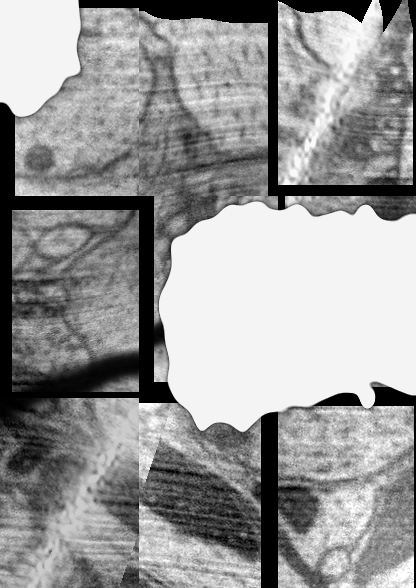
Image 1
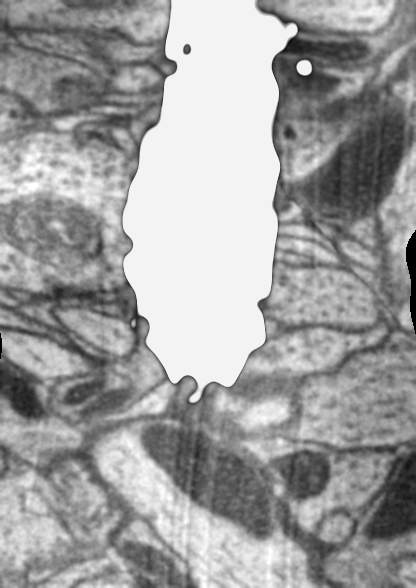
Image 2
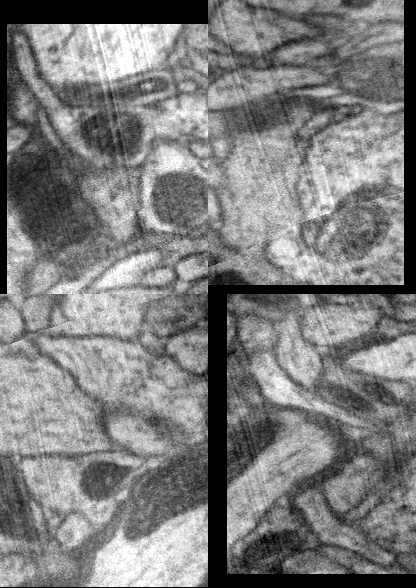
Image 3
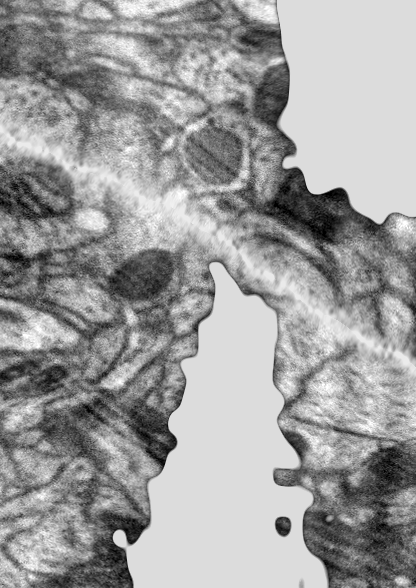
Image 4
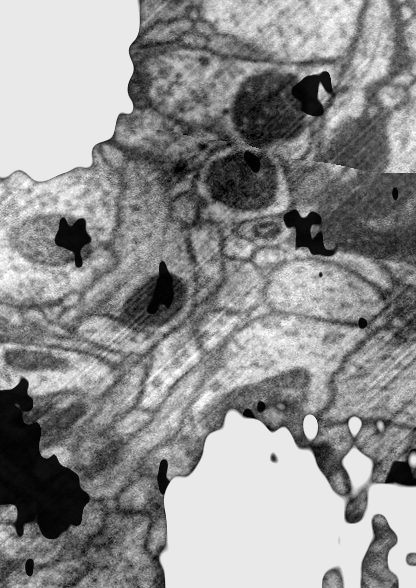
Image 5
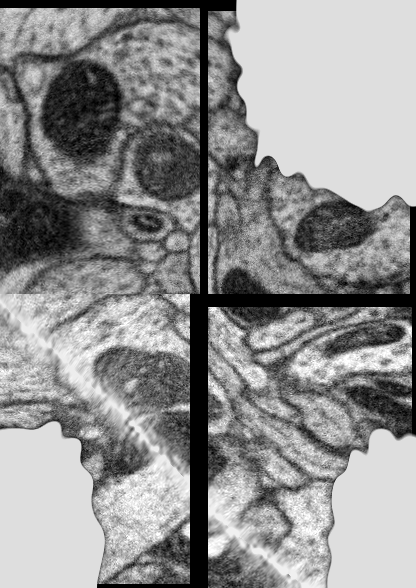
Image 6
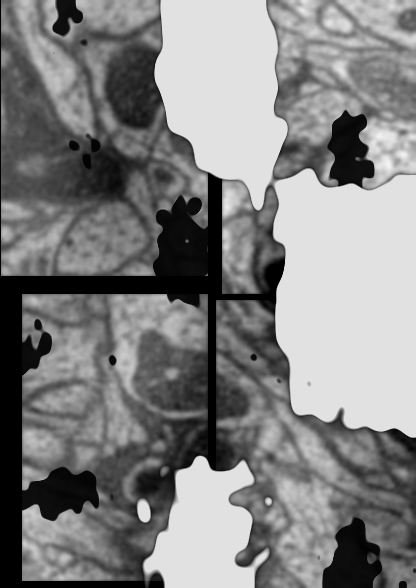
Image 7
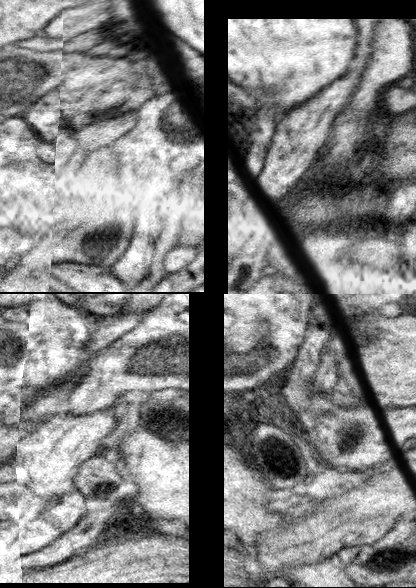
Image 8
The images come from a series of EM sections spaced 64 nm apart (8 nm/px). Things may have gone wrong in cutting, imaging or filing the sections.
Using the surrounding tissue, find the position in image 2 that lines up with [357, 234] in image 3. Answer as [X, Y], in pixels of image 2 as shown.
[31, 234]

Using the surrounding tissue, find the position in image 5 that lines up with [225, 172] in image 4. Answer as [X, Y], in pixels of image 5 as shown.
[262, 196]

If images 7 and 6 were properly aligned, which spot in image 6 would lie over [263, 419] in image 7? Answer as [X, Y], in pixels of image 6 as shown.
[243, 429]

